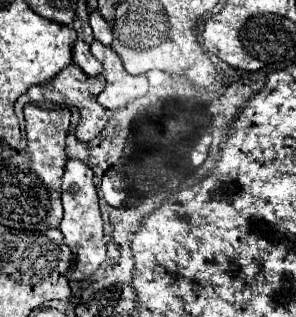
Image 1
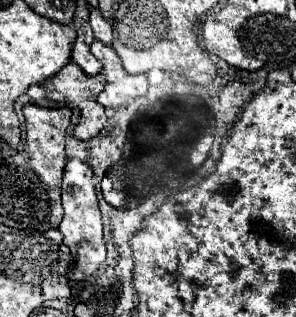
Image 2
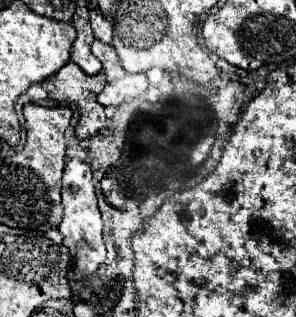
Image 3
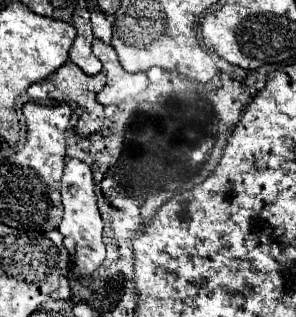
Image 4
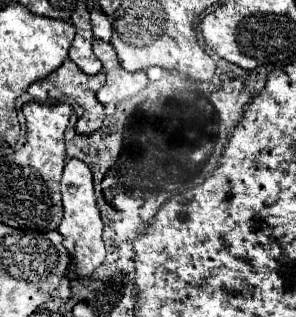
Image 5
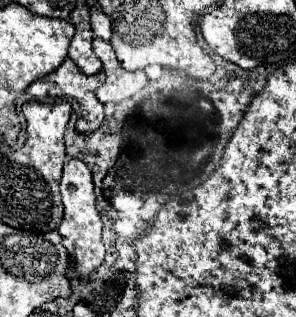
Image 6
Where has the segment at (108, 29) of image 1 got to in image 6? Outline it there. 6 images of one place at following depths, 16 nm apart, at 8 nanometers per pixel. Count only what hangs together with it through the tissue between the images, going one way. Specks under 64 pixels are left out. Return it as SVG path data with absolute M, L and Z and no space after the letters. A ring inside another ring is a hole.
M94 6L90 10L90 24L92 24L92 32L94 36L102 38L102 40L110 40L112 36L112 24L110 24L110 16L104 14L104 10L100 6Z

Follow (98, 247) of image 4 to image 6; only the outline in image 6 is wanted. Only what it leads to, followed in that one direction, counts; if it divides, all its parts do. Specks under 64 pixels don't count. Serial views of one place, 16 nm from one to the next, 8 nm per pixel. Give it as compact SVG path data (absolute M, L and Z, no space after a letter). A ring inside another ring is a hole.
M70 158L64 164L64 172L62 172L62 180L60 180L60 194L62 194L62 202L64 202L64 218L58 226L58 232L62 234L62 244L68 250L74 270L80 276L86 276L90 272L94 272L102 262L104 262L104 244L100 240L102 234L102 220L100 214L96 210L96 196L94 196L94 184L92 184L92 174L88 170L88 166L78 160L78 158Z

